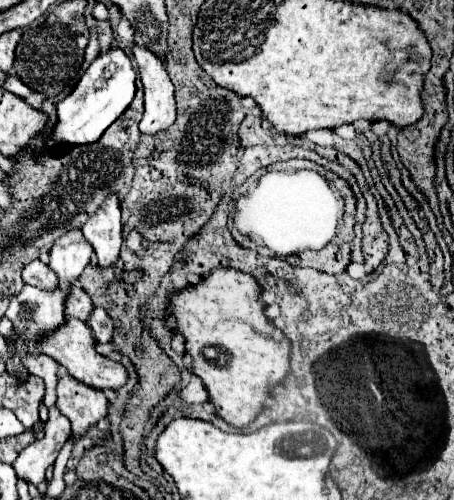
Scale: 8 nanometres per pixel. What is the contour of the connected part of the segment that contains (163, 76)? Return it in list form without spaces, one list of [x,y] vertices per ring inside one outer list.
[[[134,46],[134,62],[144,84],[144,118],[140,132],[156,136],[170,128],[176,120],[174,86],[164,68],[164,62],[150,50]]]

